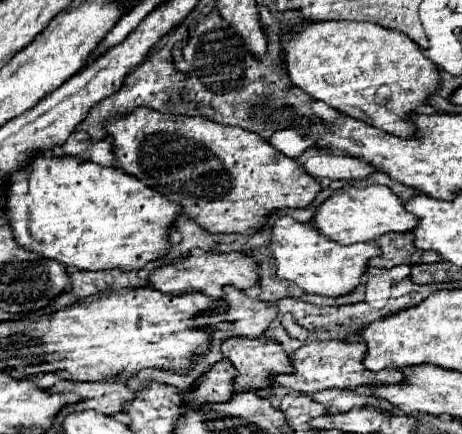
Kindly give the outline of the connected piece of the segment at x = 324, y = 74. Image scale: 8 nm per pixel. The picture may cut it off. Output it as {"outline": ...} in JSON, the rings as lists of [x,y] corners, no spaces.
{"outline":[[[316,22],[306,24],[302,30],[284,36],[288,76],[294,86],[302,88],[314,100],[322,100],[338,112],[376,126],[398,138],[412,138],[416,126],[410,122],[422,106],[428,106],[428,98],[440,90],[442,78],[438,66],[422,54],[422,48],[398,30],[388,30],[372,22]]]}

